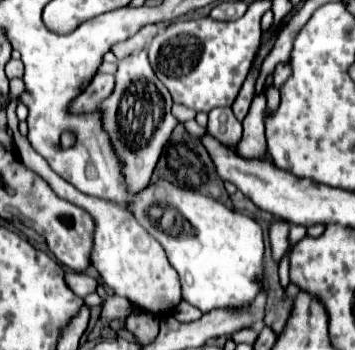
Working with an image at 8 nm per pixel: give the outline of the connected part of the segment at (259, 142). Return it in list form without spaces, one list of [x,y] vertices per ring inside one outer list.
[[[267,75],[265,79],[265,87],[259,95],[255,95],[251,109],[247,113],[247,117],[243,119],[243,139],[237,145],[237,153],[253,159],[253,157],[263,157],[267,151],[265,145],[265,125],[263,125],[263,117],[267,115],[267,99],[265,99],[265,89],[273,83],[273,75]]]

